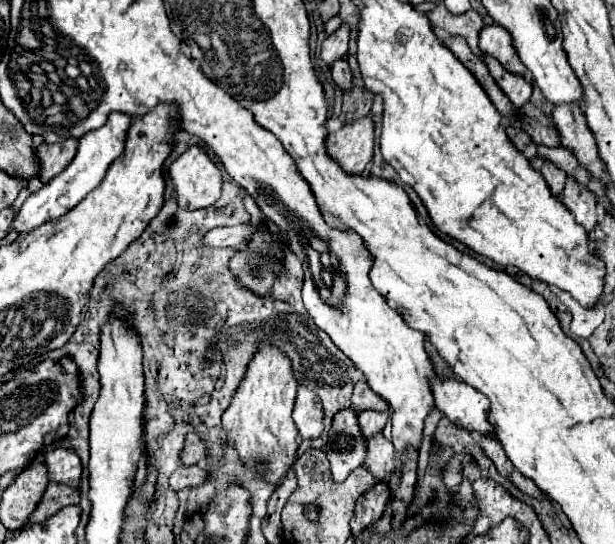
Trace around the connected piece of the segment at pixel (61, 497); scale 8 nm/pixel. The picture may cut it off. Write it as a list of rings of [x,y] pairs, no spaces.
[[[48,483],[48,489],[36,507],[38,511],[32,513],[30,523],[42,523],[42,519],[56,515],[60,509],[68,505],[78,505],[80,503],[80,489],[74,487],[62,487],[60,483]]]

